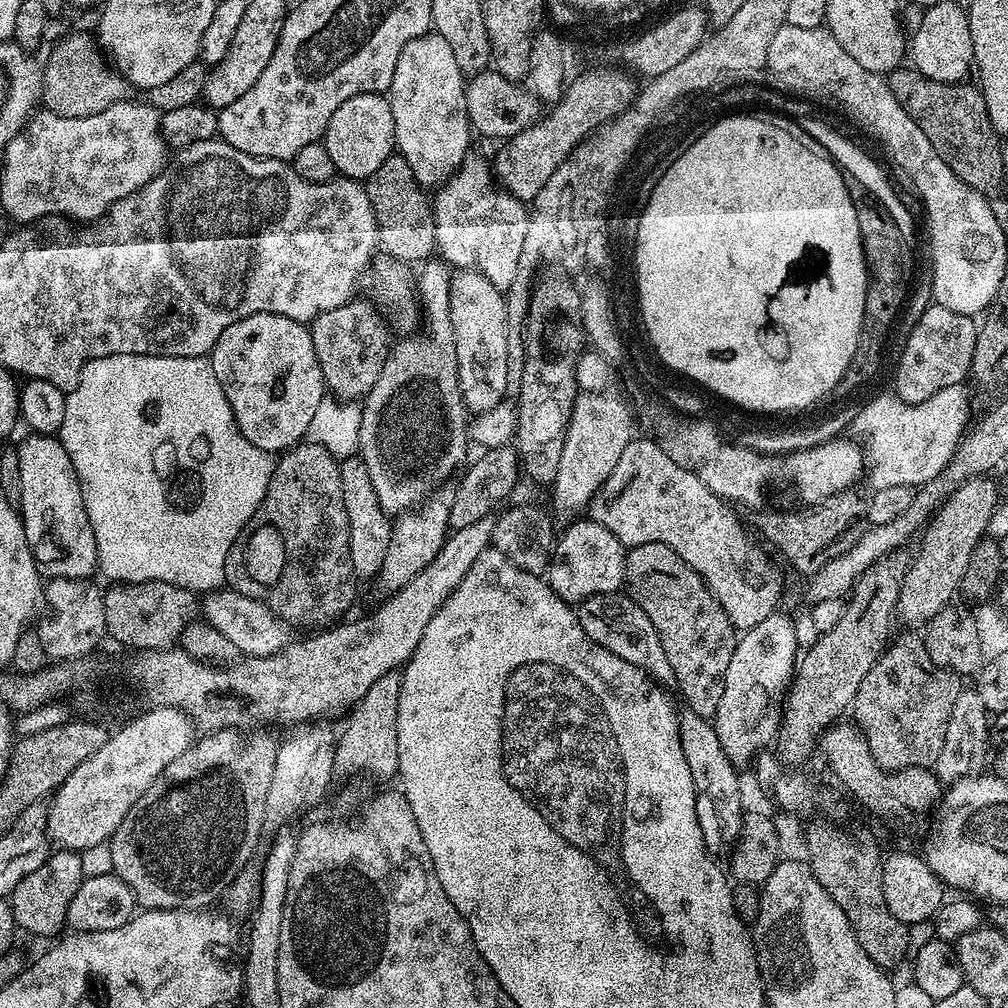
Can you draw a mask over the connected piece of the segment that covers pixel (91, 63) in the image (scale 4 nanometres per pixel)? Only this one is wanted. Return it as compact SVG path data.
M72 34L60 41L55 48L53 46L49 51L43 84L41 96L43 107L62 117L88 117L90 114L101 113L109 106L126 100L130 92L126 79L105 62L97 41L86 34Z

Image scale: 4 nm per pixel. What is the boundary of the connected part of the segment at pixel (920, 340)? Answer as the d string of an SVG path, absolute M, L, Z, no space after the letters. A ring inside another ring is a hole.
M932 302L929 305L905 338L900 361L896 364L894 394L907 404L926 402L926 398L934 398L934 394L946 390L946 386L964 384L972 370L977 321L966 314L954 314L954 310L946 310L941 304Z

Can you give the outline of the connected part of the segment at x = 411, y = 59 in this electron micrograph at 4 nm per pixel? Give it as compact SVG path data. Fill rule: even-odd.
M435 34L411 40L402 50L398 66L394 68L394 82L390 82L386 95L394 114L395 151L412 167L414 180L424 190L435 189L447 182L469 155L468 147L472 144L474 129L467 114L465 85L465 73L460 71L449 40Z

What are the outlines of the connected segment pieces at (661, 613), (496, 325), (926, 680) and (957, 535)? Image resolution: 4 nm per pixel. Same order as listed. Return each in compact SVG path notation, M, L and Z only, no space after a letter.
M638 544L627 549L624 557L624 584L627 595L650 618L665 651L666 660L674 671L674 684L678 686L687 711L704 719L715 717L725 690L726 669L736 649L736 629L721 606L700 577L682 557L665 544Z
M457 271L450 290L450 322L454 326L456 369L465 409L472 414L493 412L505 403L508 391L508 306L501 289L477 272Z
M904 630L884 649L880 660L862 678L862 686L858 686L858 694L854 694L850 705L850 716L857 728L864 734L864 741L870 746L870 754L889 772L897 772L900 768L932 768L942 744L946 741L947 722L953 710L954 700L962 689L961 677L956 673L938 666L930 658L930 650L926 650L924 637L919 631Z
M988 474L975 476L954 489L923 529L920 553L911 557L899 594L897 615L908 623L905 625L921 625L947 607L951 596L960 592L966 566L970 566L970 554L974 554L974 546L978 546L985 535L987 523L1002 500L1002 494L991 479Z

